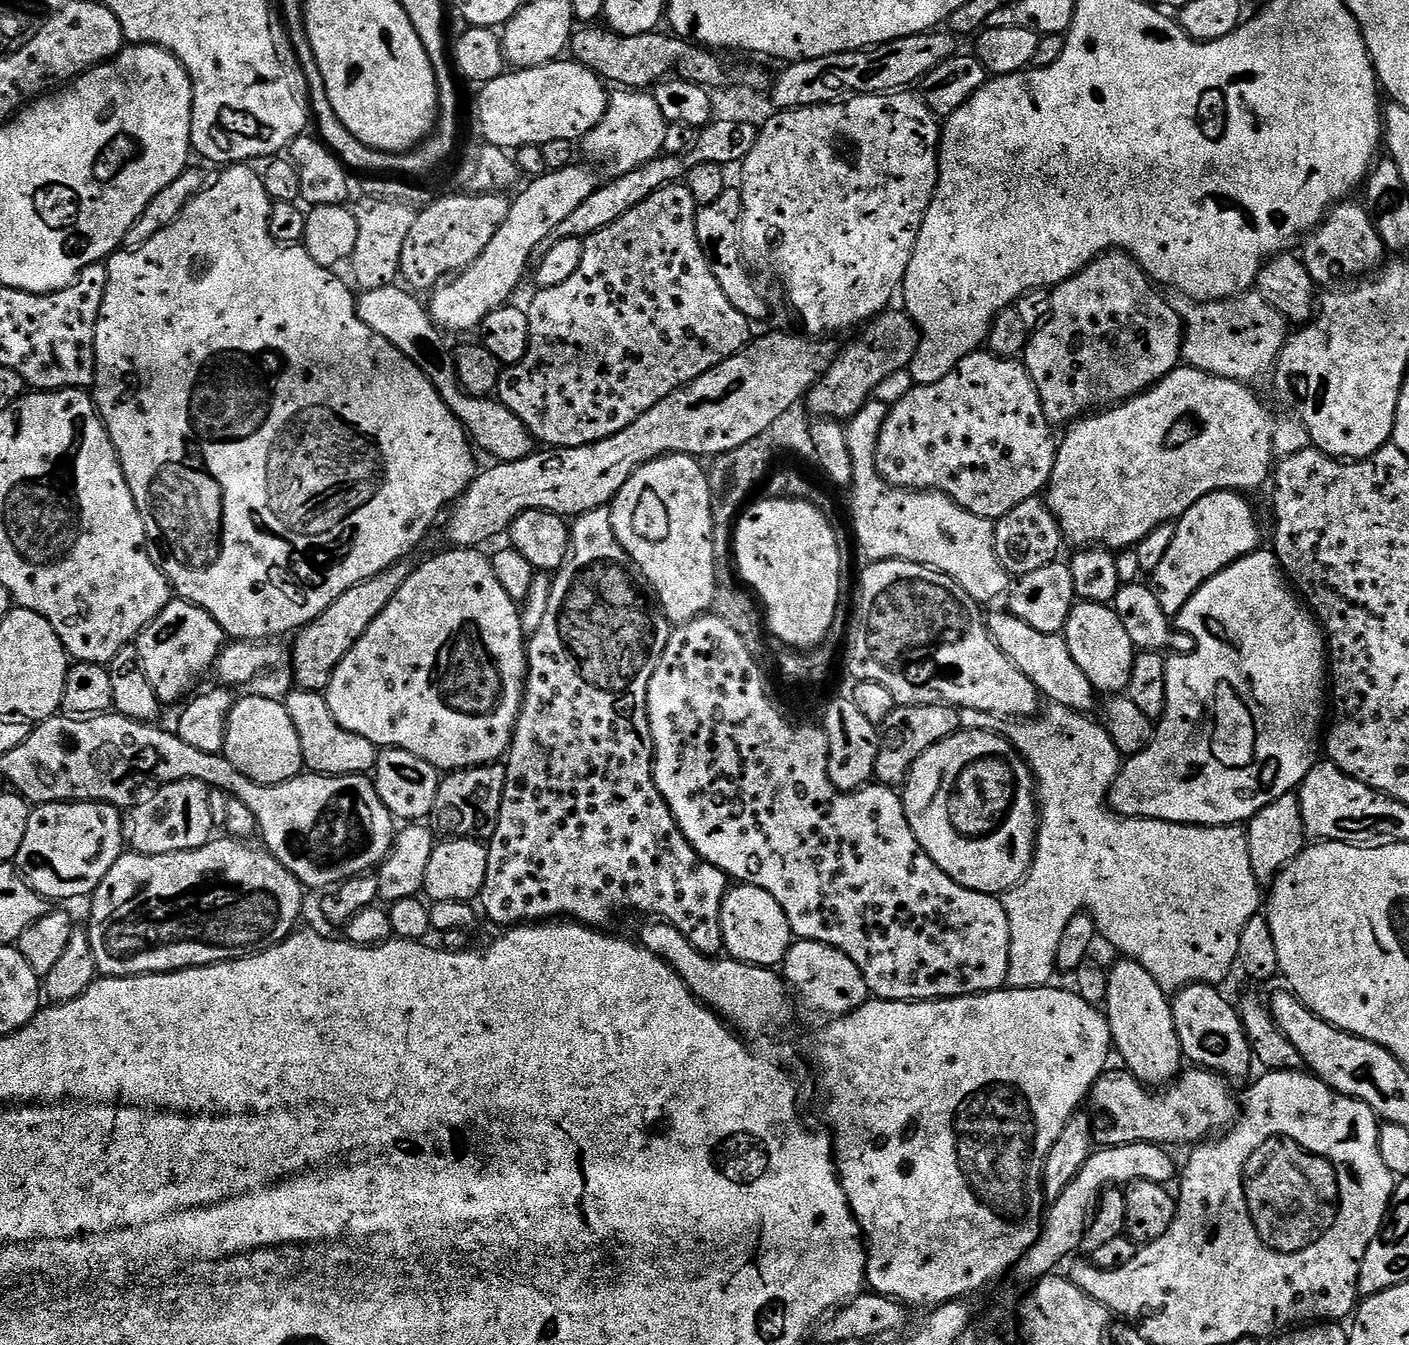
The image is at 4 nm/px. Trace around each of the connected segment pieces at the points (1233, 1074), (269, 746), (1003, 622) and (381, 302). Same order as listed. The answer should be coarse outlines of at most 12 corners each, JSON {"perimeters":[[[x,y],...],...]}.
{"perimeters":[[[1210,984],[1171,997],[1183,1059],[1235,1082],[1254,1068],[1237,1005]],[[268,696],[233,703],[222,755],[256,784],[305,771],[298,730]],[[989,611],[992,641],[1045,701],[1095,713],[1063,635]],[[391,284],[356,313],[438,390],[477,449],[496,462],[534,450],[496,398],[456,382],[449,337],[421,297]]]}

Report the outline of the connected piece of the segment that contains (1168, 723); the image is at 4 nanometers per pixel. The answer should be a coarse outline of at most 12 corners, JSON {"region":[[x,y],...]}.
{"region":[[1275,551],[1174,618],[1121,818],[1240,826],[1318,763],[1326,637]]}

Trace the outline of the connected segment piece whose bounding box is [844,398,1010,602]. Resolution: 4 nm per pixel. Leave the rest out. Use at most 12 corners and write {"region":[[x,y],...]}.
{"region":[[889,405],[847,421],[852,524],[869,561],[925,564],[970,598],[1010,588],[993,521],[876,468]]}

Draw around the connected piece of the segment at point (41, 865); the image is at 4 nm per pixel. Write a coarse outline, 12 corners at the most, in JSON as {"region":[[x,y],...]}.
{"region":[[42,804],[14,864],[49,902],[91,897],[126,848],[121,809]]}

